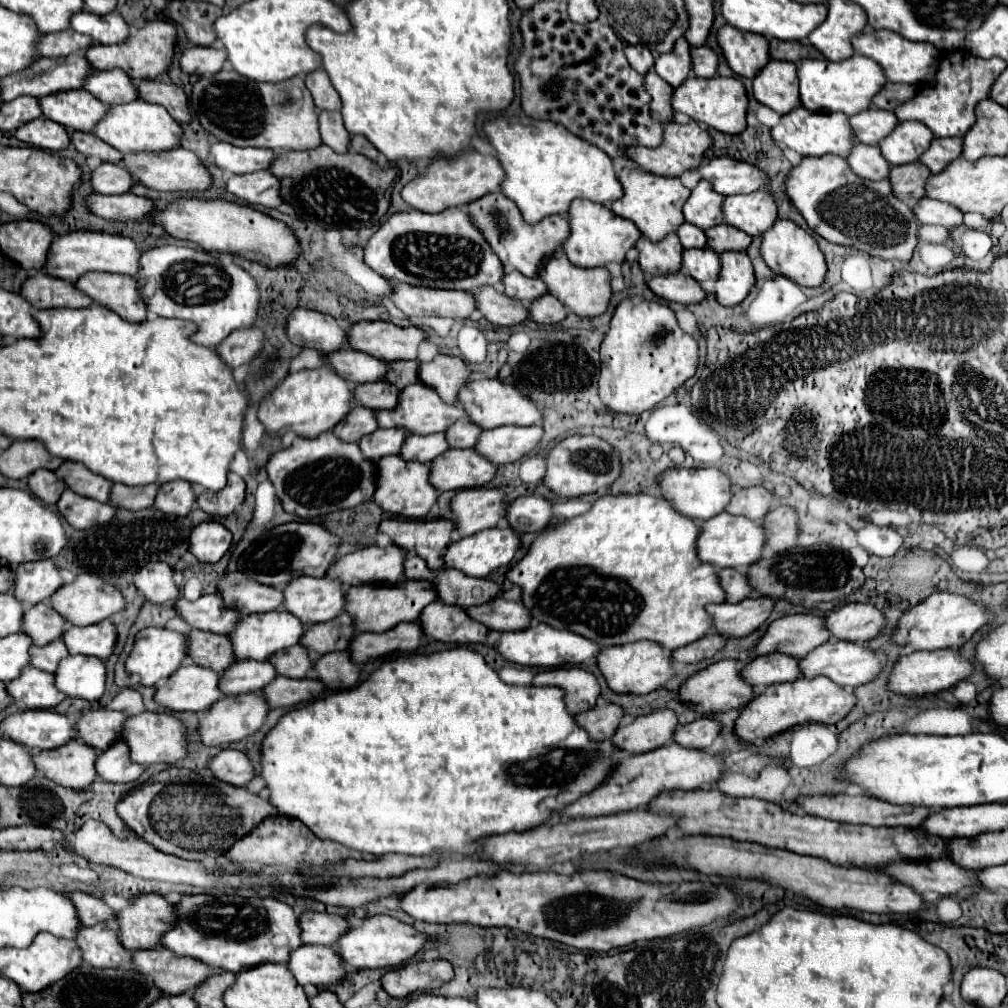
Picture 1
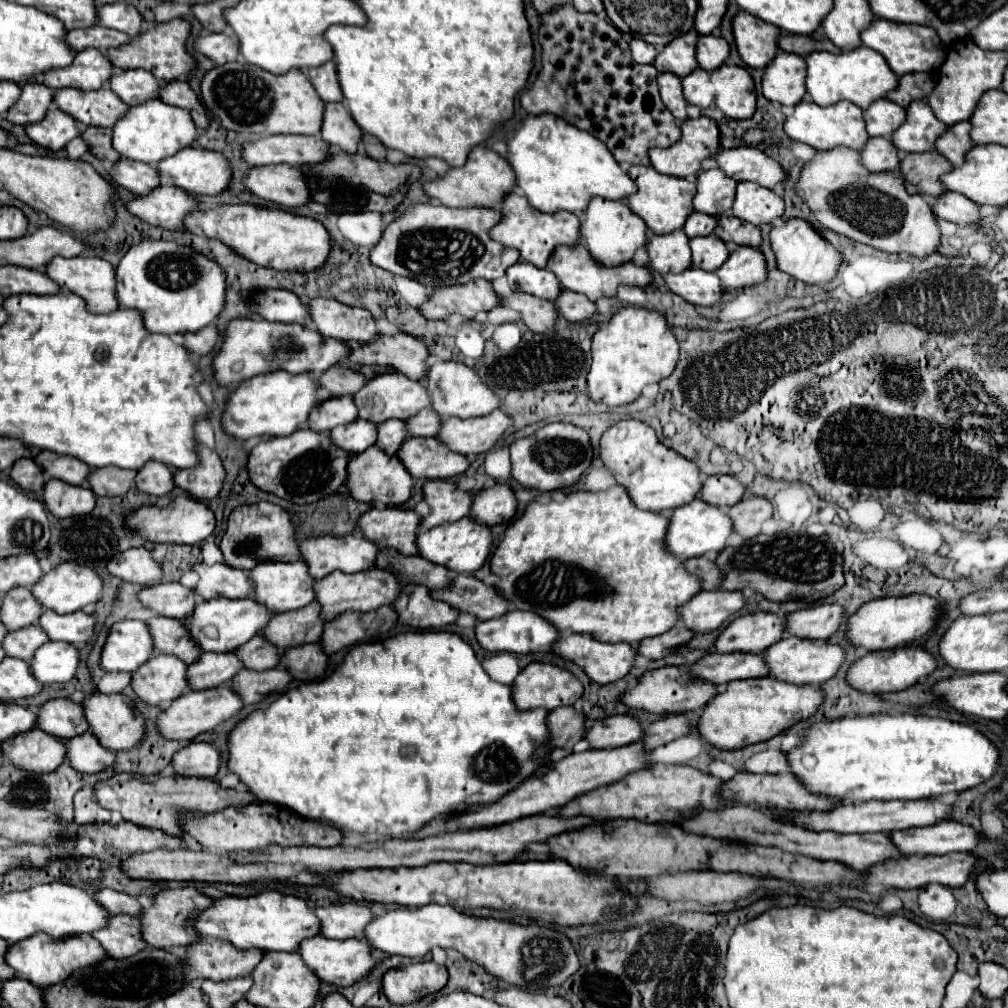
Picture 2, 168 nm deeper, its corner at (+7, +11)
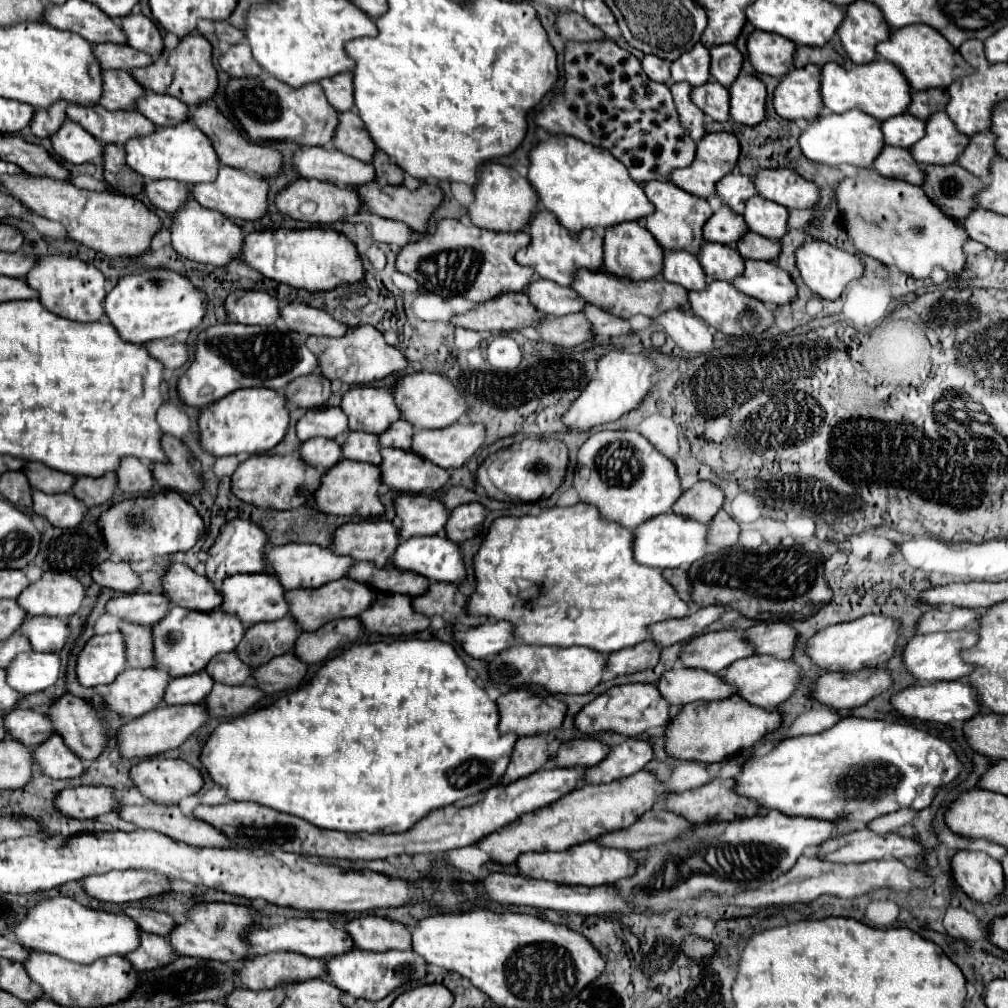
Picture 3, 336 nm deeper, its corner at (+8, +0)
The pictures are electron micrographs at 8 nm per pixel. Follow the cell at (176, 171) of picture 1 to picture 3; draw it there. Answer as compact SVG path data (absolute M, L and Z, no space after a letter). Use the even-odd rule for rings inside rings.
M223 165L217 179L213 183L199 183L191 187L193 199L197 199L203 207L215 209L227 217L243 219L243 221L257 221L267 215L269 209L269 183L263 177L257 177L253 173L233 169Z

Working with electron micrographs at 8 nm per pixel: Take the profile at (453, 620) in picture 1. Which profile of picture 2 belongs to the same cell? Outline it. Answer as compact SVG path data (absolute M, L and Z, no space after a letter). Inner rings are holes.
M414 584L404 586L402 594L394 602L394 610L398 612L398 622L420 630L442 628L454 624L458 618L458 610L446 602L434 600L426 586Z

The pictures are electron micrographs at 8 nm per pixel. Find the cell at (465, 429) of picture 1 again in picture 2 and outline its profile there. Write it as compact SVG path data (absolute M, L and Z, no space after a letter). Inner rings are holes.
M428 408L426 412L418 412L414 420L406 420L406 424L410 424L410 432L414 432L414 436L438 436L442 418L438 412Z

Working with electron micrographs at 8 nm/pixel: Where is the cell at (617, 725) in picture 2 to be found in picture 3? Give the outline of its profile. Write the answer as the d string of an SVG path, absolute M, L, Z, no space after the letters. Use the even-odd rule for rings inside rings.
M573 739L559 745L551 761L555 761L557 767L593 767L605 759L607 751L607 745L597 739Z

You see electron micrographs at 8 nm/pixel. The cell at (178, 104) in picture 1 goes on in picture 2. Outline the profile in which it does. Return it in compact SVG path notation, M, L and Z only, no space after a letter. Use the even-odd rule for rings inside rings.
M172 80L172 82L166 82L164 86L160 86L158 90L158 98L166 104L172 104L172 106L178 106L178 108L184 108L190 112L196 128L206 128L208 126L208 116L206 116L206 110L202 108L198 96L194 94L194 90L182 82L182 80Z

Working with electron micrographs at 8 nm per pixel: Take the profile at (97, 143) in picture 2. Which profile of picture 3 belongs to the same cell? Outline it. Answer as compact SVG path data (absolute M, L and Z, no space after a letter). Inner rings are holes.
M121 145L105 147L105 181L121 195L141 195L145 189L145 179L133 171L125 161L125 149Z

